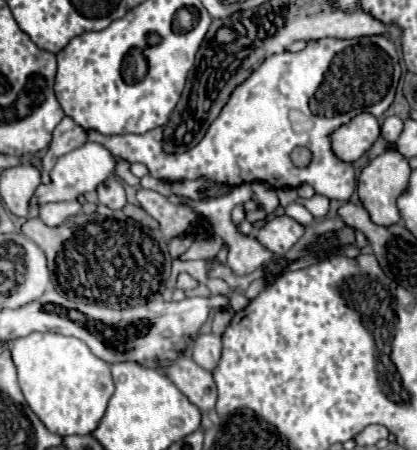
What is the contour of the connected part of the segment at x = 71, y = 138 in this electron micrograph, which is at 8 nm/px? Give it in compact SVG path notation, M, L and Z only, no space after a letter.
M63 118L61 124L55 128L53 132L53 140L49 144L49 150L45 154L45 158L41 160L41 182L49 184L49 172L55 164L55 160L79 146L83 146L87 142L87 134L85 130L79 130L79 126L75 126L75 122L71 122L71 118Z

